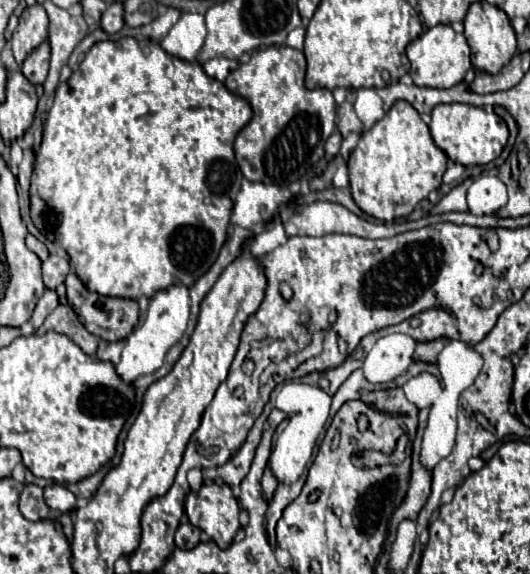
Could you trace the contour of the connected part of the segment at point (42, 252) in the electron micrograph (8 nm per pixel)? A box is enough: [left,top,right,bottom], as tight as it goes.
[26,234,48,260]

